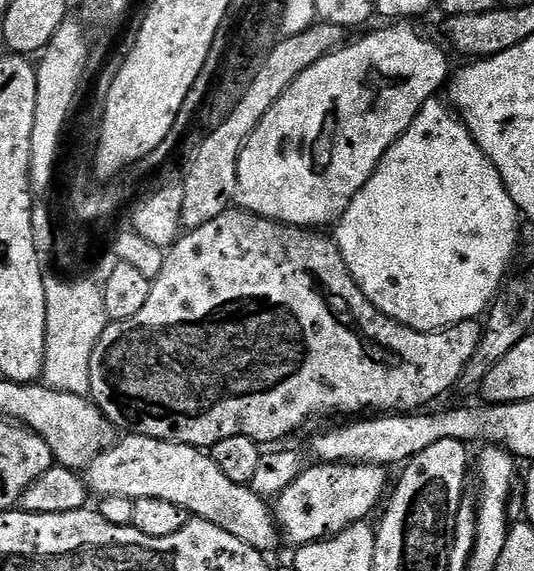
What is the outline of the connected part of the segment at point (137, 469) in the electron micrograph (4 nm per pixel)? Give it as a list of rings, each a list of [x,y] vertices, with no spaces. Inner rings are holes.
[[[128,433],[89,459],[82,478],[93,496],[135,500],[154,497],[158,501],[170,501],[170,505],[178,505],[189,516],[210,521],[210,525],[234,533],[246,545],[254,545],[254,549],[265,553],[272,553],[282,543],[280,524],[270,503],[251,491],[251,486],[230,481],[214,465],[211,454],[199,447]]]

